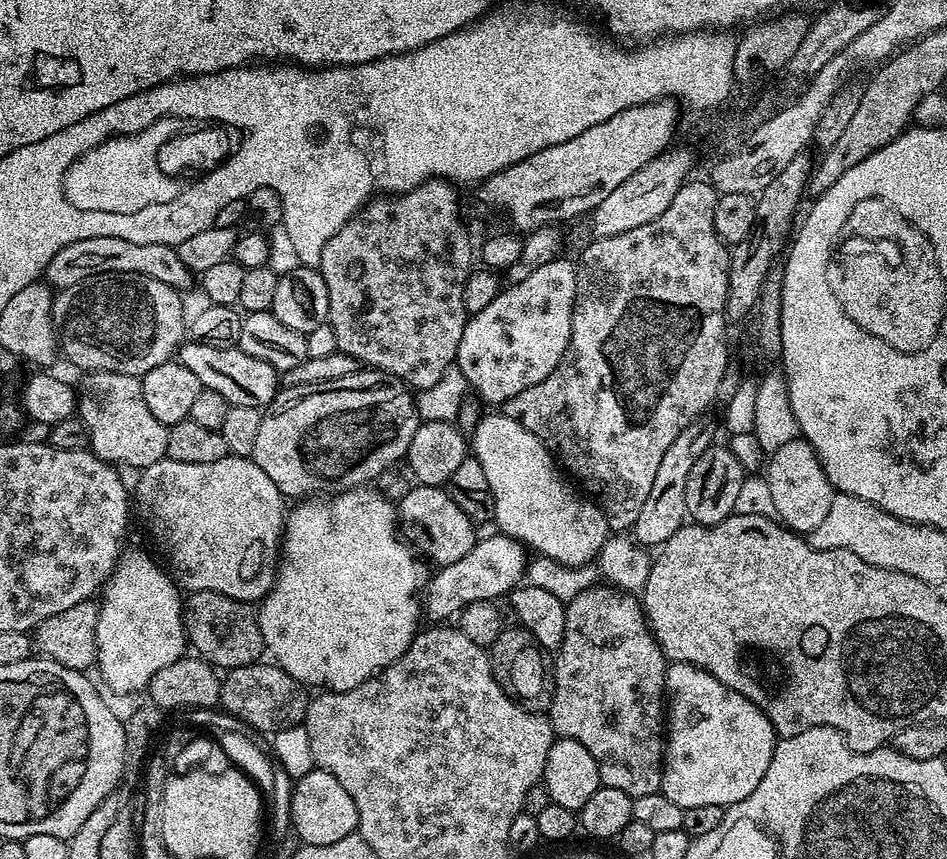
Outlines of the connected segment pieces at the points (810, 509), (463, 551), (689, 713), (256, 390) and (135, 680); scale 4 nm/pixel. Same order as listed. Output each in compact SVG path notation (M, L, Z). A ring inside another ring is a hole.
M796 437L769 455L764 472L779 521L799 535L809 535L827 515L836 493L807 440Z
M417 484L412 488L410 494L406 494L398 501L398 524L407 543L425 561L433 560L433 565L436 566L458 562L458 558L470 554L478 539L477 525L473 524L466 510L462 510L458 502L454 502L451 491L444 486L435 488Z
M669 663L664 669L664 691L666 693L666 747L664 749L664 773L660 791L678 802L683 808L694 806L729 806L742 802L762 782L766 766L774 754L778 737L766 713L750 698L738 690L730 690L712 672L702 670L693 664Z
M184 342L178 349L178 362L197 376L201 388L209 388L214 390L214 394L222 394L222 398L226 398L230 406L237 404L263 409L282 387L281 373L270 362L251 357L237 346L219 348L209 344Z
M127 552L117 559L116 568L102 588L104 605L99 605L96 617L95 667L100 668L100 676L110 691L143 693L162 666L170 666L170 662L185 655L184 600L177 581L163 567L160 569L144 552Z

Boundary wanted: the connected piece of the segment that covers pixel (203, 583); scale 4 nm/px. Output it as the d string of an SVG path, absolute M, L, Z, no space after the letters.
M226 455L218 458L218 462L174 462L167 458L154 462L150 466L140 469L138 488L134 493L134 508L140 511L148 532L157 540L156 548L168 559L167 567L174 573L175 579L179 581L189 593L193 592L217 592L226 594L226 598L235 600L247 600L259 602L268 595L269 590L276 584L276 573L282 555L282 541L284 539L284 522L286 519L286 497L284 493L274 486L274 482L251 458L246 456Z

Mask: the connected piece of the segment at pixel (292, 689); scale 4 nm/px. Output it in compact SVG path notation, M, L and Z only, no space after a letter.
M257 662L247 664L246 666L238 666L237 668L229 668L223 673L220 682L220 702L219 707L225 708L232 716L237 716L240 720L245 720L252 728L257 728L260 732L271 734L277 732L280 728L289 728L295 724L300 724L304 719L306 710L308 709L309 697L304 696L305 689L290 674L286 674L286 670L281 668L275 662Z

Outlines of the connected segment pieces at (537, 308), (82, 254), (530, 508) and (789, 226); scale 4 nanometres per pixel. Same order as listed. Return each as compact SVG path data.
M557 258L538 266L530 278L522 278L522 282L508 284L480 312L471 313L468 324L462 330L462 342L458 342L458 350L454 361L465 376L469 389L477 392L488 404L503 406L514 394L522 394L530 386L538 386L558 366L558 362L566 354L570 334L572 333L572 311L576 297L576 266L570 259Z
M82 238L82 242L70 242L70 246L62 246L54 258L50 258L47 268L43 272L43 279L53 289L71 288L79 284L85 276L97 276L103 272L121 272L122 274L142 274L150 278L158 278L158 282L166 282L177 290L193 287L194 276L188 267L178 258L175 247L171 244L139 244L138 242L126 242L126 238Z
M503 414L481 415L470 433L470 452L490 482L494 524L503 535L566 567L591 565L600 555L610 535L604 511L573 487L556 457L522 422Z
M808 154L790 158L788 165L782 169L782 174L778 174L778 178L774 178L774 182L770 182L770 186L766 186L756 196L754 235L747 246L731 253L728 265L728 297L724 314L729 321L744 320L748 315L750 317L753 315L759 302L759 290L762 288L763 279L766 278L766 272L770 270L772 264L781 259L782 253L793 235L794 221L797 219L796 207L799 206L804 192L806 194L809 189L813 171L814 160L811 160Z

